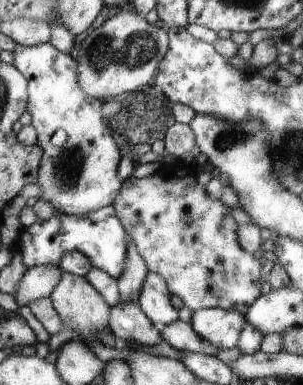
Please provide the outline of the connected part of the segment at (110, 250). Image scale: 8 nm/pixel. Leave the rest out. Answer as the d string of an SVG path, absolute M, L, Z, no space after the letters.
M112 204L86 215L58 213L48 220L37 219L33 225L20 230L17 246L27 268L46 264L58 266L63 255L80 252L89 259L93 267L117 280L126 268L129 254L126 229Z

